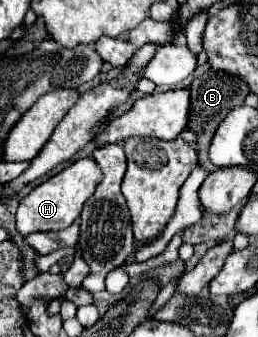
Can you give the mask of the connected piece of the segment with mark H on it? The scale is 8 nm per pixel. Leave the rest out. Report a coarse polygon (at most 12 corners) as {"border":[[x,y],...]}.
{"border":[[92,156],[20,200],[16,228],[68,228],[100,184]]}

